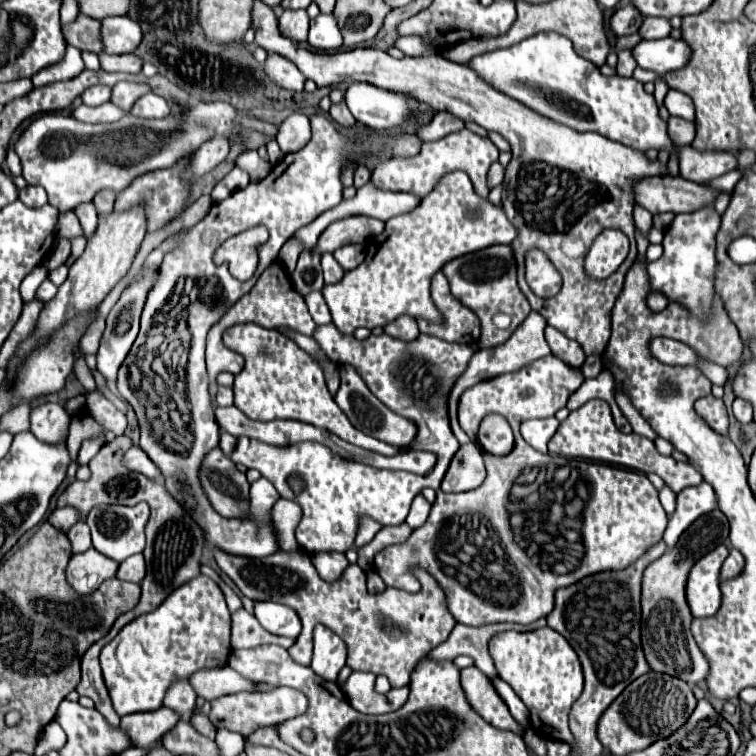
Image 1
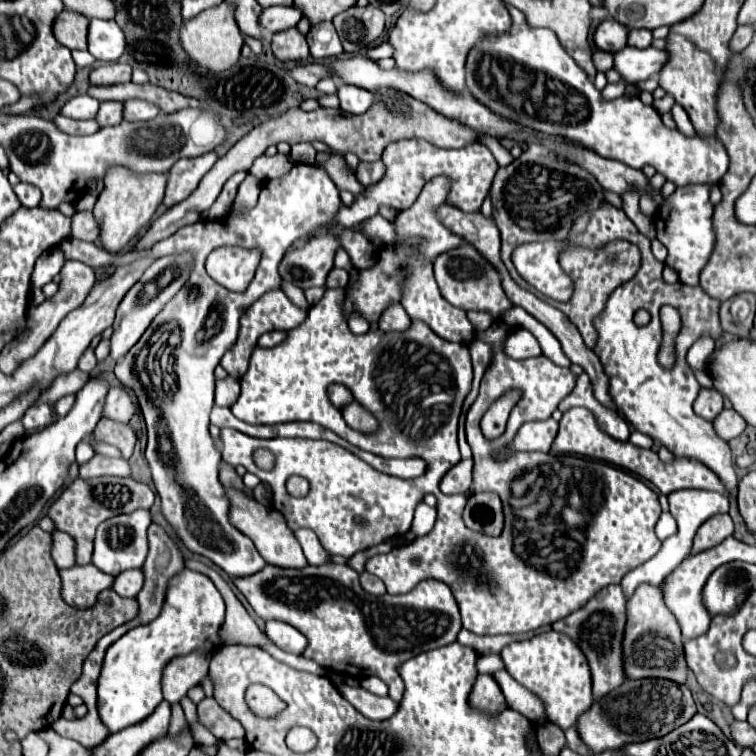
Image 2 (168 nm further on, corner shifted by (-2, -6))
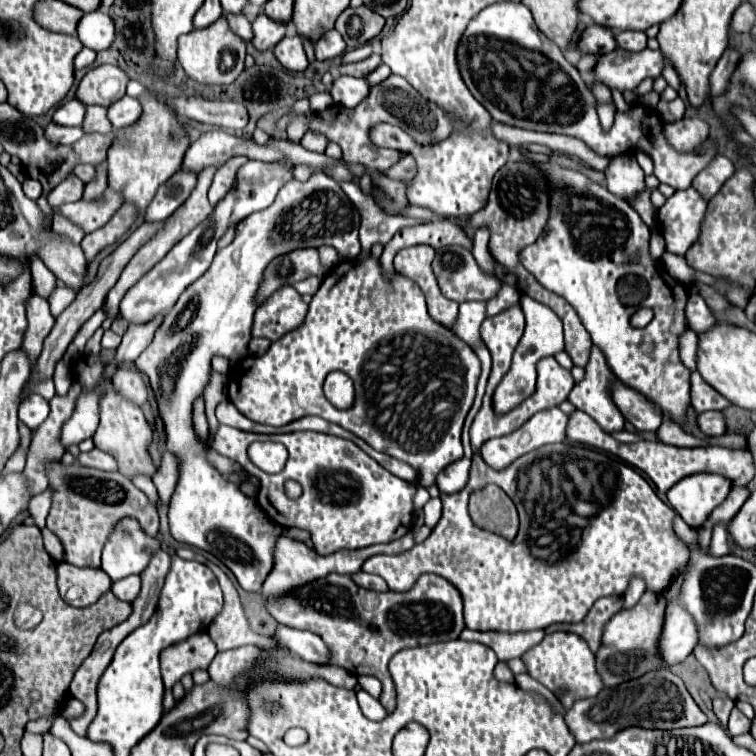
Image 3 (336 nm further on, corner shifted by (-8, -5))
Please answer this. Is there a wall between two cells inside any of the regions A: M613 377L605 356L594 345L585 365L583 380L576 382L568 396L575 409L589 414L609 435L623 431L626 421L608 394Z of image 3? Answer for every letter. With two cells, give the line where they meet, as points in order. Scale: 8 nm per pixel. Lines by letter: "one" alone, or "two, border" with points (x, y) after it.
A: one

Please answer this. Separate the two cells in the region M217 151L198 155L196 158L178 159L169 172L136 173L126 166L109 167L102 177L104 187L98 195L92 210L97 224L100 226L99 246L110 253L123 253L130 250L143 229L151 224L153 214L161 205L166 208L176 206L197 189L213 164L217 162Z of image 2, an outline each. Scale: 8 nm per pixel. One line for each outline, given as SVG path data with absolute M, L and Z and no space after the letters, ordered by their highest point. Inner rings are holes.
M217 151L198 155L196 158L178 159L168 172L165 196L162 204L166 208L176 206L197 189L199 182L204 178L213 164L217 162Z
M126 166L109 167L102 177L104 187L98 195L92 210L100 226L99 246L110 253L123 253L130 250L143 229L151 224L153 214L165 196L168 172L136 173Z

